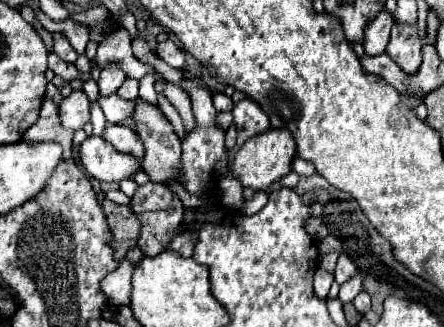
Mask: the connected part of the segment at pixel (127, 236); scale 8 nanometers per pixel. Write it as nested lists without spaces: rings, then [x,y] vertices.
[[[102,201],[102,209],[112,227],[112,241],[116,247],[116,259],[124,259],[132,247],[138,245],[140,219],[132,213],[130,205],[118,205],[114,201]]]

